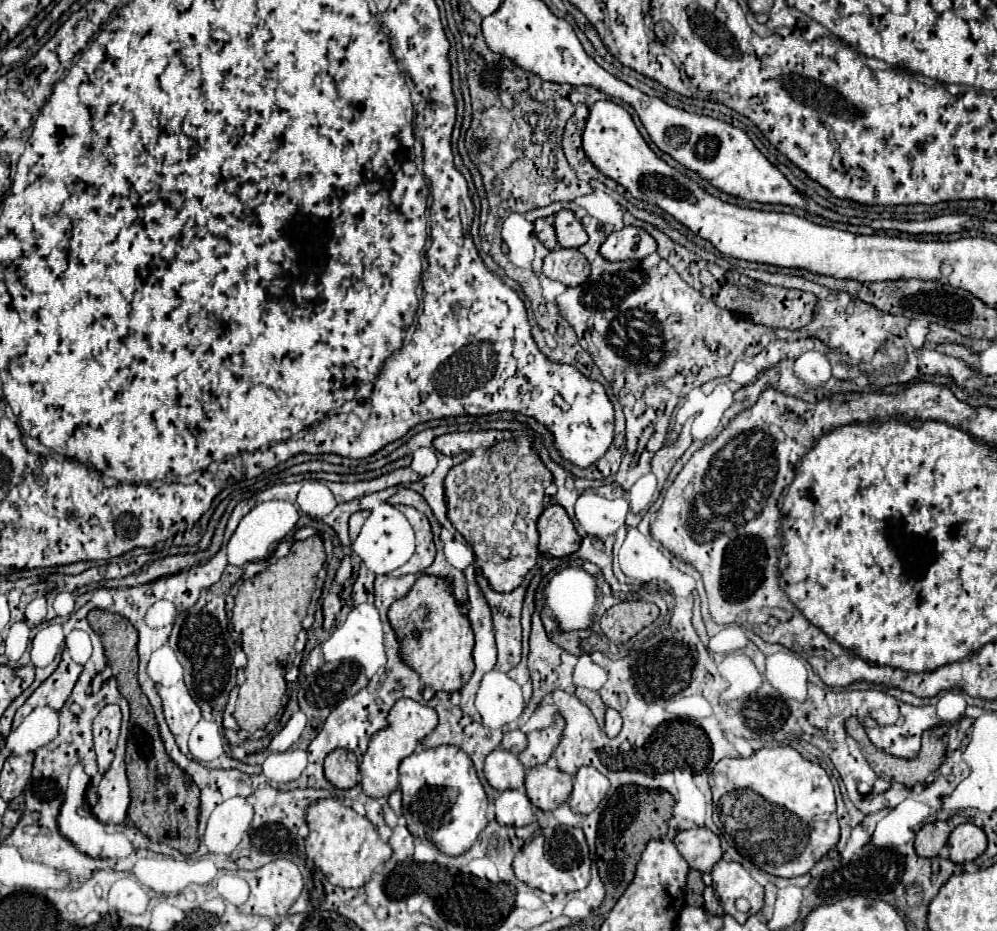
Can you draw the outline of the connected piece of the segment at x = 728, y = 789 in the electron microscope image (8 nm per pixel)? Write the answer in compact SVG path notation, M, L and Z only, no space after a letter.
M788 745L758 749L750 757L720 759L710 773L710 787L714 809L736 851L770 875L808 873L840 839L830 777Z

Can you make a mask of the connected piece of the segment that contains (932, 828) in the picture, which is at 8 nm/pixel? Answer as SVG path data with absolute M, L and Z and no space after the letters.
M934 821L920 827L916 833L916 853L920 857L936 857L938 851L946 845L950 827L946 821Z

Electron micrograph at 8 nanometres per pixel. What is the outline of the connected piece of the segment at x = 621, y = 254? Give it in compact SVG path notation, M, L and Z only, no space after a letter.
M628 225L608 235L602 243L600 253L610 261L624 261L624 259L644 259L654 253L658 247L656 239L640 227Z

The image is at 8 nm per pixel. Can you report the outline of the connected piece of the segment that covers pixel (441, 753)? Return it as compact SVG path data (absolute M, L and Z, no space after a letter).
M440 745L434 749L424 749L420 753L412 753L400 763L400 789L402 789L402 809L404 817L408 819L408 829L420 839L430 839L442 853L446 855L462 855L468 851L480 831L488 825L486 819L486 793L476 775L472 759L454 745Z

